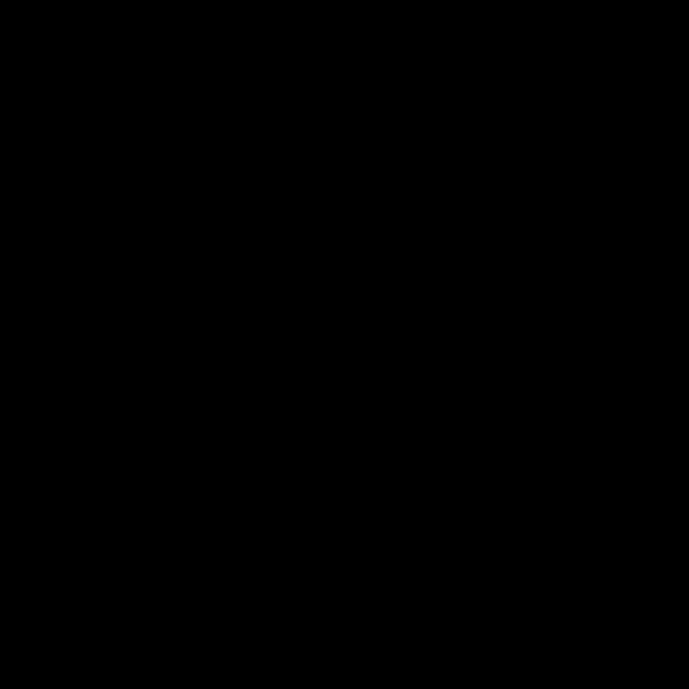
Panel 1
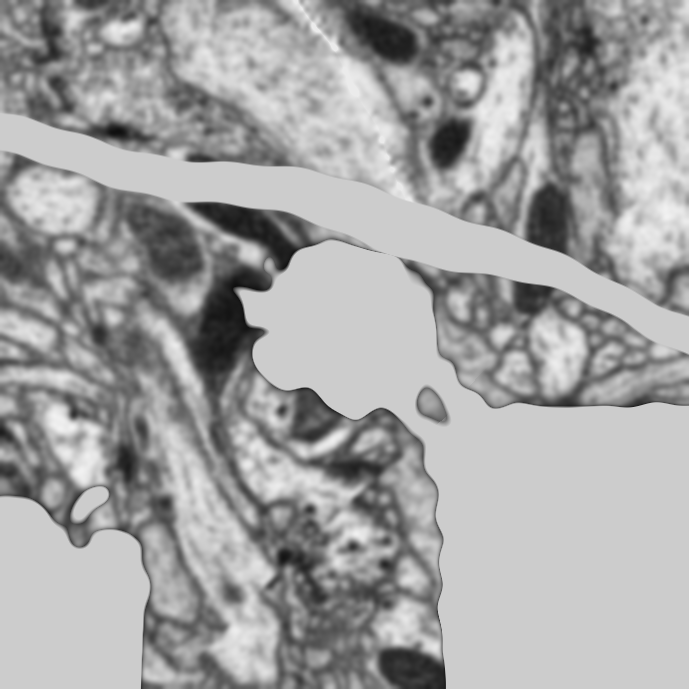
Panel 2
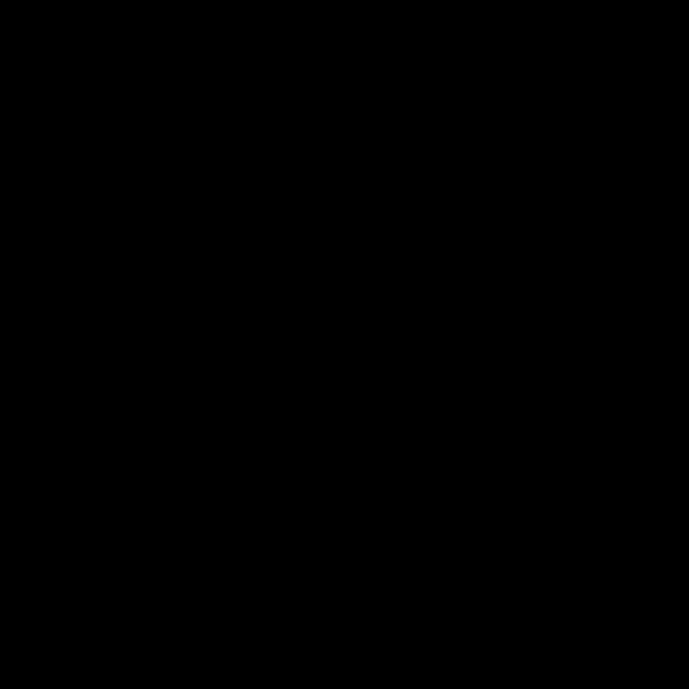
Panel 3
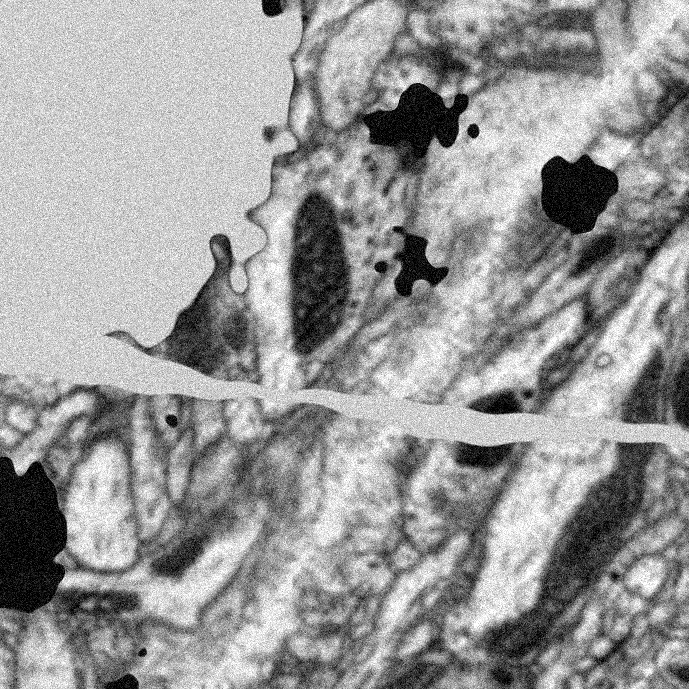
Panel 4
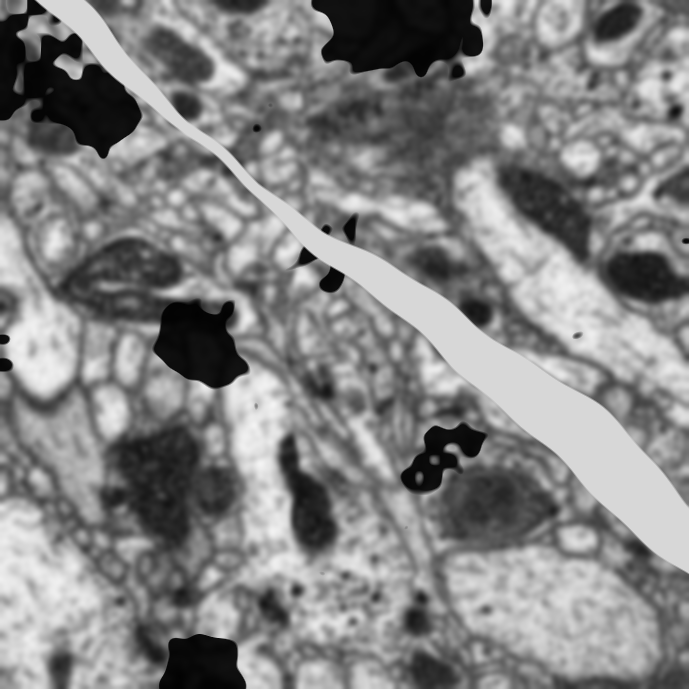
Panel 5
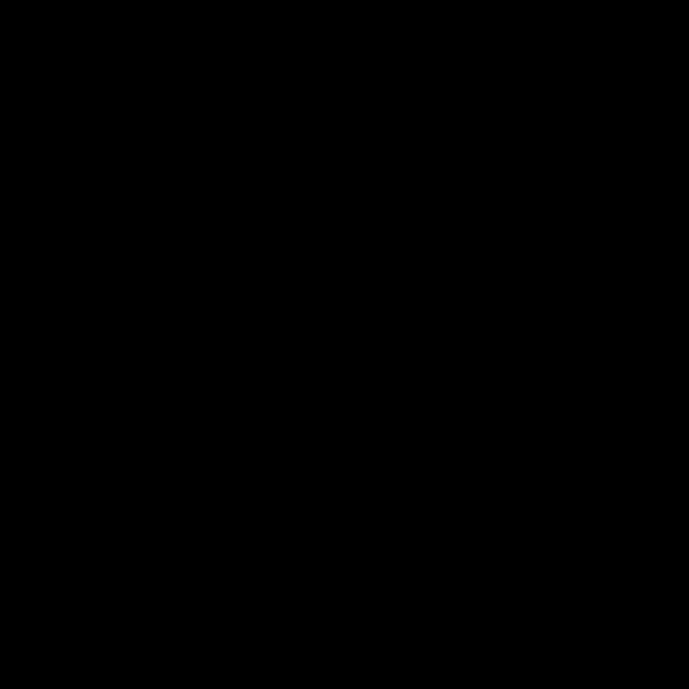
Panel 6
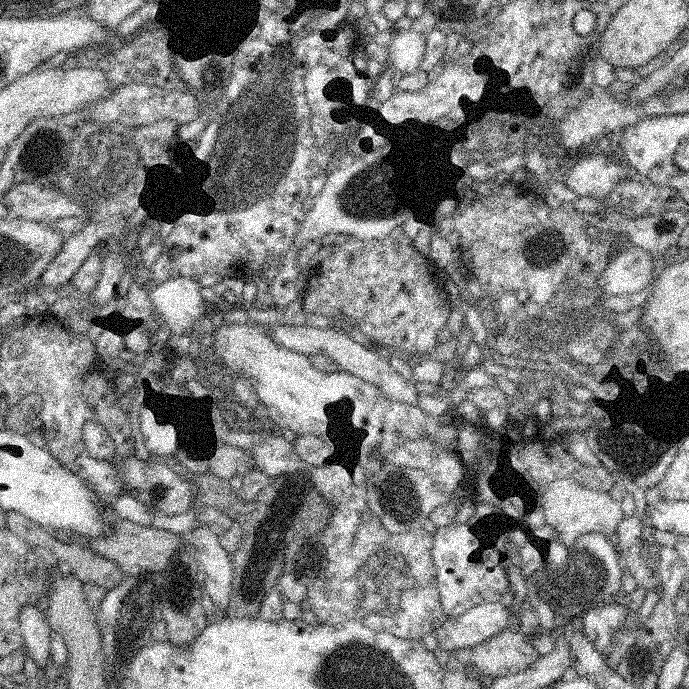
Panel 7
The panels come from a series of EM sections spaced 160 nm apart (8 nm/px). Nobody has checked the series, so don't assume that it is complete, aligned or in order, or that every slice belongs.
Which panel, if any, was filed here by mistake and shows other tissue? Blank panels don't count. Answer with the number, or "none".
none

